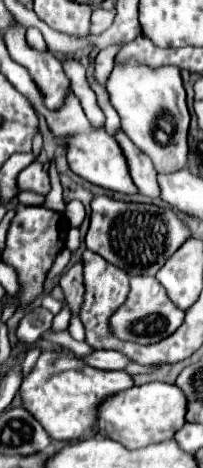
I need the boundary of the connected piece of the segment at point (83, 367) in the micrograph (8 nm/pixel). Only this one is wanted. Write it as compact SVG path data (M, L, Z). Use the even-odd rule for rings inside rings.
M58 348L44 350L40 354L36 366L22 380L20 396L24 408L34 414L34 418L44 426L50 438L70 442L82 438L84 432L94 428L98 404L102 402L102 398L126 390L130 386L134 386L134 382L126 372L106 372L92 368L82 358L74 356L70 350Z

